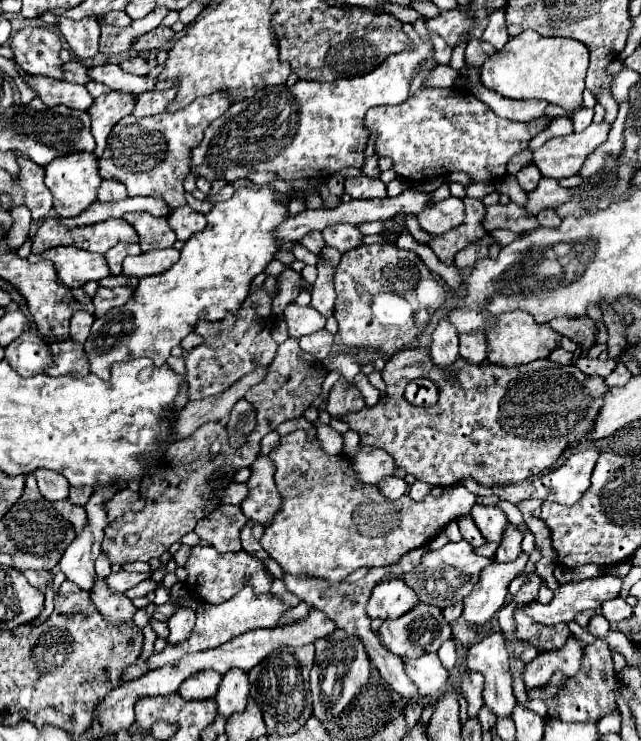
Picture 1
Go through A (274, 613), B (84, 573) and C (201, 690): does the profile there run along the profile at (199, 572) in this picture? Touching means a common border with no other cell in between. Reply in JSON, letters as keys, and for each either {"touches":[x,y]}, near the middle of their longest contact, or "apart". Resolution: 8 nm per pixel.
{"A":{"touches":[235,593]},"B":"apart","C":"apart"}

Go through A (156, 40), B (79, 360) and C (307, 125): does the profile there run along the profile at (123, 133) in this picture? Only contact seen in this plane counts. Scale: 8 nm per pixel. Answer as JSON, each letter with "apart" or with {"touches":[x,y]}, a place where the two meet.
{"A":"apart","B":"apart","C":{"touches":[203,134]}}

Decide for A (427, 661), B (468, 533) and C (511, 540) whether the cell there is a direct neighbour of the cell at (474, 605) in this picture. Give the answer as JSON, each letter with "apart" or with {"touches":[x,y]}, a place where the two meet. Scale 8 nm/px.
{"A":"apart","B":"apart","C":{"touches":[509,561]}}

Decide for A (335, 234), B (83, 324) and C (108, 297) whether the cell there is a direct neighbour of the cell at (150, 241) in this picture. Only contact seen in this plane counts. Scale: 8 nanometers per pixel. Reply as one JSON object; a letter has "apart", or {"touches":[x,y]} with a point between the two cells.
{"A":"apart","B":"apart","C":"apart"}

